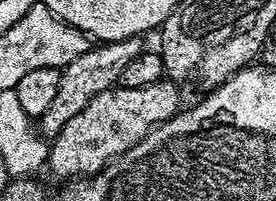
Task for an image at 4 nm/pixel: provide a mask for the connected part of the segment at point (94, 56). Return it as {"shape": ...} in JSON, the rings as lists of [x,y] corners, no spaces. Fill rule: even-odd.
{"shape":[[[130,36],[128,40],[112,40],[92,46],[85,54],[81,54],[73,62],[69,62],[66,68],[59,73],[59,85],[57,95],[53,97],[53,103],[49,110],[37,117],[37,128],[44,137],[54,138],[69,118],[85,109],[90,100],[101,94],[102,91],[109,91],[119,84],[121,74],[137,54],[145,51],[143,36]]]}

